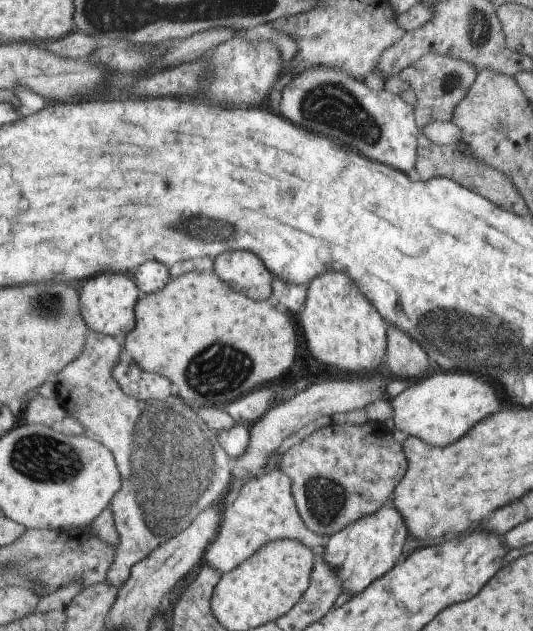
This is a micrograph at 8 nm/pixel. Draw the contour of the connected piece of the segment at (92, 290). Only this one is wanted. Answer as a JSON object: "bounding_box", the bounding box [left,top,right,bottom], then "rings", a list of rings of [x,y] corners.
{"bounding_box":[81,274,143,338],"rings":[[[99,274],[89,278],[81,288],[81,312],[85,322],[91,326],[91,332],[109,334],[115,338],[125,338],[137,328],[137,304],[143,298],[141,288],[137,286],[135,278],[129,274]]]}

